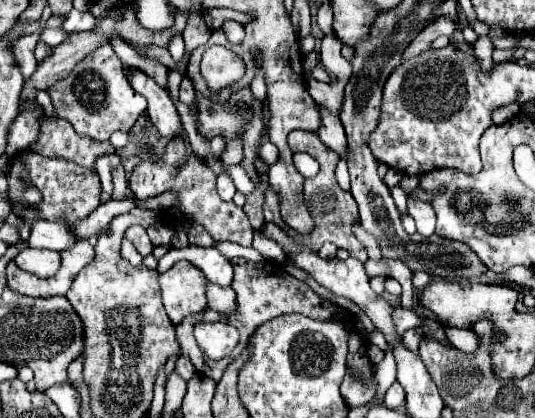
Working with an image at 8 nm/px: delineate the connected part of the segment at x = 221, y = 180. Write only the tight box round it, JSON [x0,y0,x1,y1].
[216,177,236,201]

